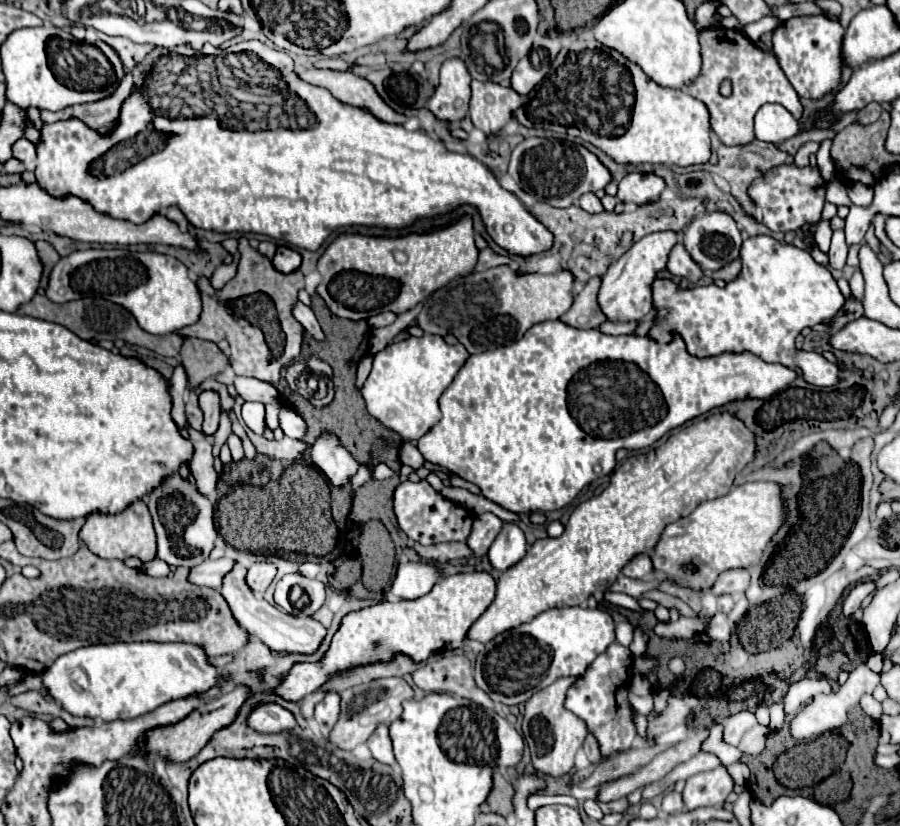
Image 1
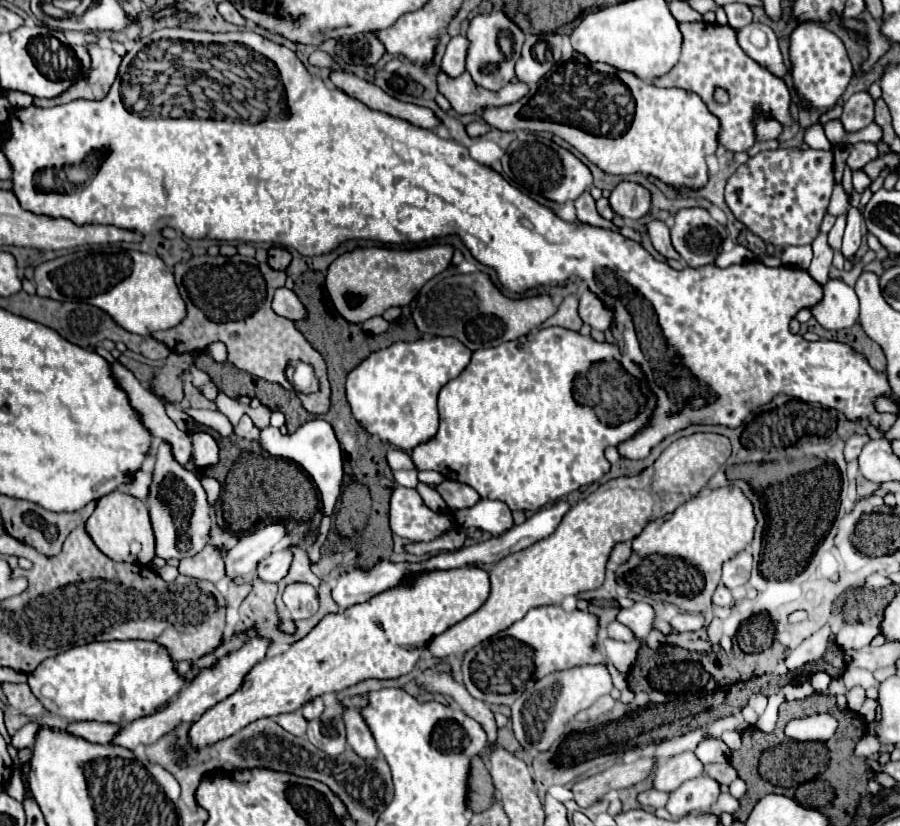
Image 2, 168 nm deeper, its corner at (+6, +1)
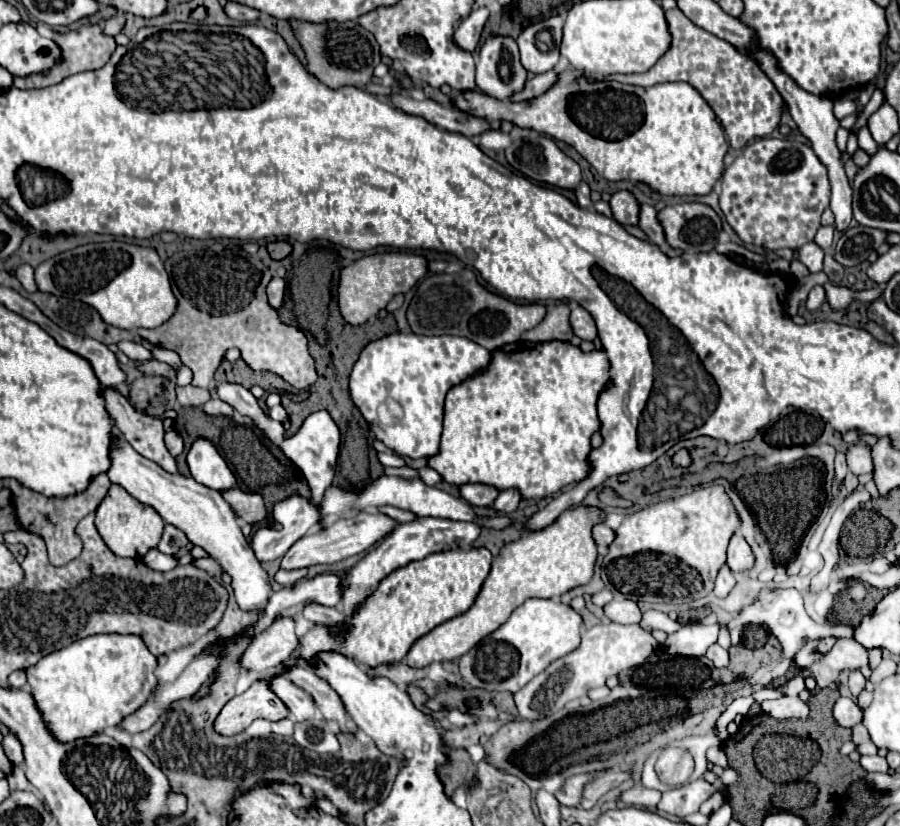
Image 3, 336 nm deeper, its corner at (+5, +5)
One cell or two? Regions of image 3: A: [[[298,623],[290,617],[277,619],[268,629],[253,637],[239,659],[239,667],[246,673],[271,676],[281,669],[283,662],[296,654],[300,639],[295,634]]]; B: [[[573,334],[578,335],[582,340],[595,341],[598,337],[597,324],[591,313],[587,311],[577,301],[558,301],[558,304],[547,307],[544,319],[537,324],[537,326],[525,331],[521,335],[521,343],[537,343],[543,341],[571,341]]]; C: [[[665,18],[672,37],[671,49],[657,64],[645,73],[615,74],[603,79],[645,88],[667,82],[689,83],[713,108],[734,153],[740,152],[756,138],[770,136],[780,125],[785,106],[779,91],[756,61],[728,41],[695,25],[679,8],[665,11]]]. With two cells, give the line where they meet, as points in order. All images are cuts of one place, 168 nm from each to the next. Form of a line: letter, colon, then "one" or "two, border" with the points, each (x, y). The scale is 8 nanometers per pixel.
A: one
B: two, border (567, 301), (569, 321), (574, 333)
C: one

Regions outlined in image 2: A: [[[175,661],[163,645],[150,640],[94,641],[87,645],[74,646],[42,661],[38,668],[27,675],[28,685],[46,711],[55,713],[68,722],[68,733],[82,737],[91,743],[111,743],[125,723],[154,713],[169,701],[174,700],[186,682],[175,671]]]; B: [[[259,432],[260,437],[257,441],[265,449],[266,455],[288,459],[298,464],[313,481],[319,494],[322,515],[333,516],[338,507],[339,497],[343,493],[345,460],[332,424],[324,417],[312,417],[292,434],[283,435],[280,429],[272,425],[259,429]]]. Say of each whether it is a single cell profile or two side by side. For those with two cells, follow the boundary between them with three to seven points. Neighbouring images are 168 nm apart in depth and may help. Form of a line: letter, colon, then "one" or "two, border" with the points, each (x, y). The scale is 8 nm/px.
A: two, border (68, 723), (77, 720), (96, 720), (116, 723), (121, 726)
B: one

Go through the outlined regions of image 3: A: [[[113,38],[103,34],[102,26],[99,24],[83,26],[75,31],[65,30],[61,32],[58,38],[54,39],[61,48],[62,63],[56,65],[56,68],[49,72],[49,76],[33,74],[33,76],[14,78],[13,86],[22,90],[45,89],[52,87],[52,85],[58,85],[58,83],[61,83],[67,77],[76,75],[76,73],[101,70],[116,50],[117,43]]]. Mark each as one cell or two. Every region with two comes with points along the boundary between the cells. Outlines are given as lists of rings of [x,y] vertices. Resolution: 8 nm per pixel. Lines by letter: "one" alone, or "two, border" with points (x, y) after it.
A: one

